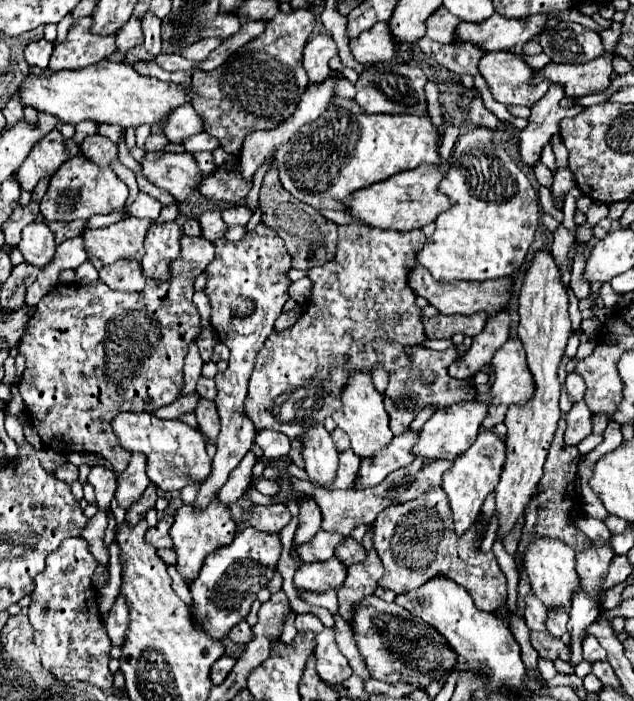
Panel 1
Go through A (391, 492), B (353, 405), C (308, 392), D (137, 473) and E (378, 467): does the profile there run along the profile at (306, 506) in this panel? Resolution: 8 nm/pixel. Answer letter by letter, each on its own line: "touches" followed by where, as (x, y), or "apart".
A: touches (318, 507)
B: apart
C: apart
D: apart
E: apart

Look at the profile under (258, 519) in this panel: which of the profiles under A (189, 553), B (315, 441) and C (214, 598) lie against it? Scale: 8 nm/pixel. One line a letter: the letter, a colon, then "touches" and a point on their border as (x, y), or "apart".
A: touches (231, 518)
B: apart
C: touches (258, 530)

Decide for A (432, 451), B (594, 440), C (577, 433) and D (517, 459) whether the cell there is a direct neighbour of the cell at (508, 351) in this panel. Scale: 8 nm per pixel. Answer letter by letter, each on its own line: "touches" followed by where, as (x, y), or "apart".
A: touches (481, 402)
B: apart
C: apart
D: touches (530, 373)

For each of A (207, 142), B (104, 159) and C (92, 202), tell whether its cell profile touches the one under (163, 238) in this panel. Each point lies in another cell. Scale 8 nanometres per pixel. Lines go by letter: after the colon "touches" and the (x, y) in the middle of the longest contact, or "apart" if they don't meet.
A: apart
B: apart
C: apart

